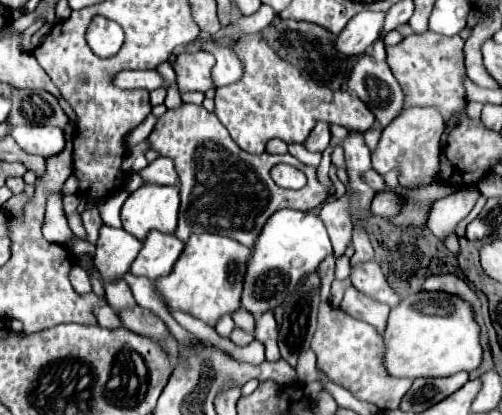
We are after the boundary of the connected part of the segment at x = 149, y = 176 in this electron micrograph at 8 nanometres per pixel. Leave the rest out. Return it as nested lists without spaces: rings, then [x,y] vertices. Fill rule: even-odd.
[[[158,157],[156,161],[148,163],[142,171],[138,171],[144,183],[156,183],[156,185],[176,185],[178,183],[178,173],[174,167],[174,161],[166,157]]]

